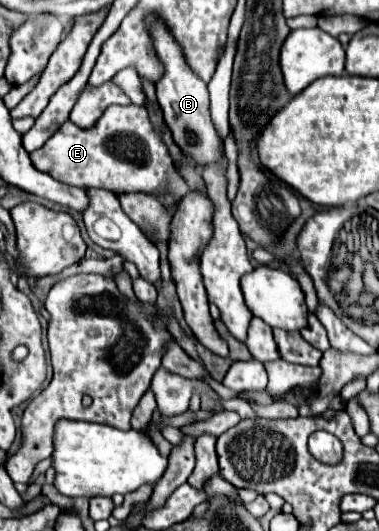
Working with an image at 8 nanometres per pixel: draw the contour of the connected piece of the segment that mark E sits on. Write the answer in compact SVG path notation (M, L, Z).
M109 105L93 127L81 129L75 123L63 123L43 147L29 153L33 167L51 175L65 185L83 189L107 189L115 195L147 193L159 197L163 191L179 203L189 193L187 183L179 177L165 143L149 123L147 109L139 105Z

